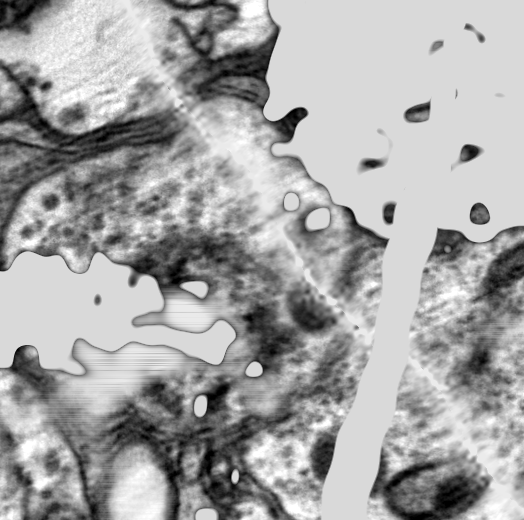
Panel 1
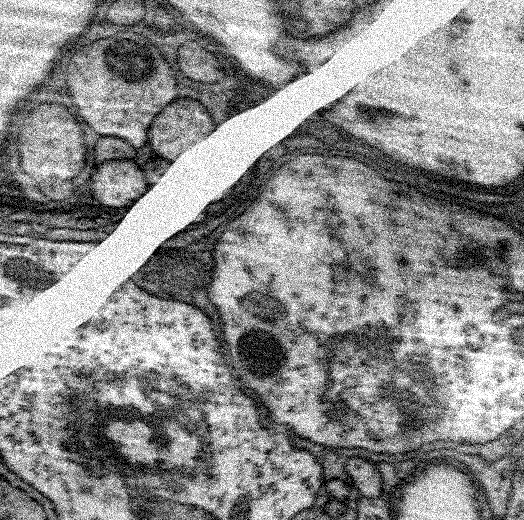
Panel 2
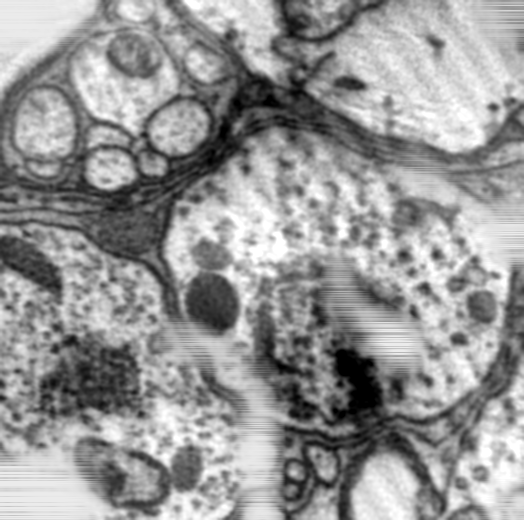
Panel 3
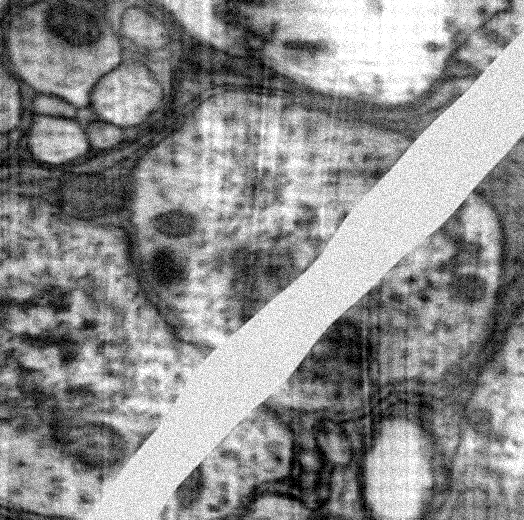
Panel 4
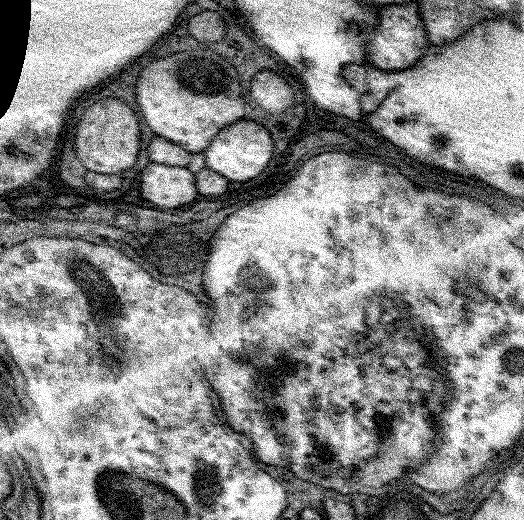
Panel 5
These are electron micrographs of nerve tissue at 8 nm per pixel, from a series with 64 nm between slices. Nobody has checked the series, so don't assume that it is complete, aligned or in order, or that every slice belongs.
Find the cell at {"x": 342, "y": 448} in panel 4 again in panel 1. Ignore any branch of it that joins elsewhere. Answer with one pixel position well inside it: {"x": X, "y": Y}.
{"x": 193, "y": 458}

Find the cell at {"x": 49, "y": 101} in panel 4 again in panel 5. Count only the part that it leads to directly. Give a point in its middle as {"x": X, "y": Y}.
{"x": 160, "y": 152}

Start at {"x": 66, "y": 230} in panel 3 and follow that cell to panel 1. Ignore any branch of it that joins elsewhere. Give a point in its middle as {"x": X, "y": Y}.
{"x": 486, "y": 343}

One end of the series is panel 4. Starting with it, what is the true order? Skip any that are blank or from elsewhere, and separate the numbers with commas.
4, 2, 3, 1, 5

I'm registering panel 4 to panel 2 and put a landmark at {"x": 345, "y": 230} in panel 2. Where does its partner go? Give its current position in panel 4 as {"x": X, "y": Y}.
{"x": 262, "y": 157}

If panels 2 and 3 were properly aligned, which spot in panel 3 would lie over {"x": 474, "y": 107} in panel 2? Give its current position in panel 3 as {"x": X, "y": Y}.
{"x": 444, "y": 76}

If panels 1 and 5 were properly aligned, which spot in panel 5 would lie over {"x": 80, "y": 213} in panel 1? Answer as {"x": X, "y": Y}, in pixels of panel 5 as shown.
{"x": 472, "y": 280}

